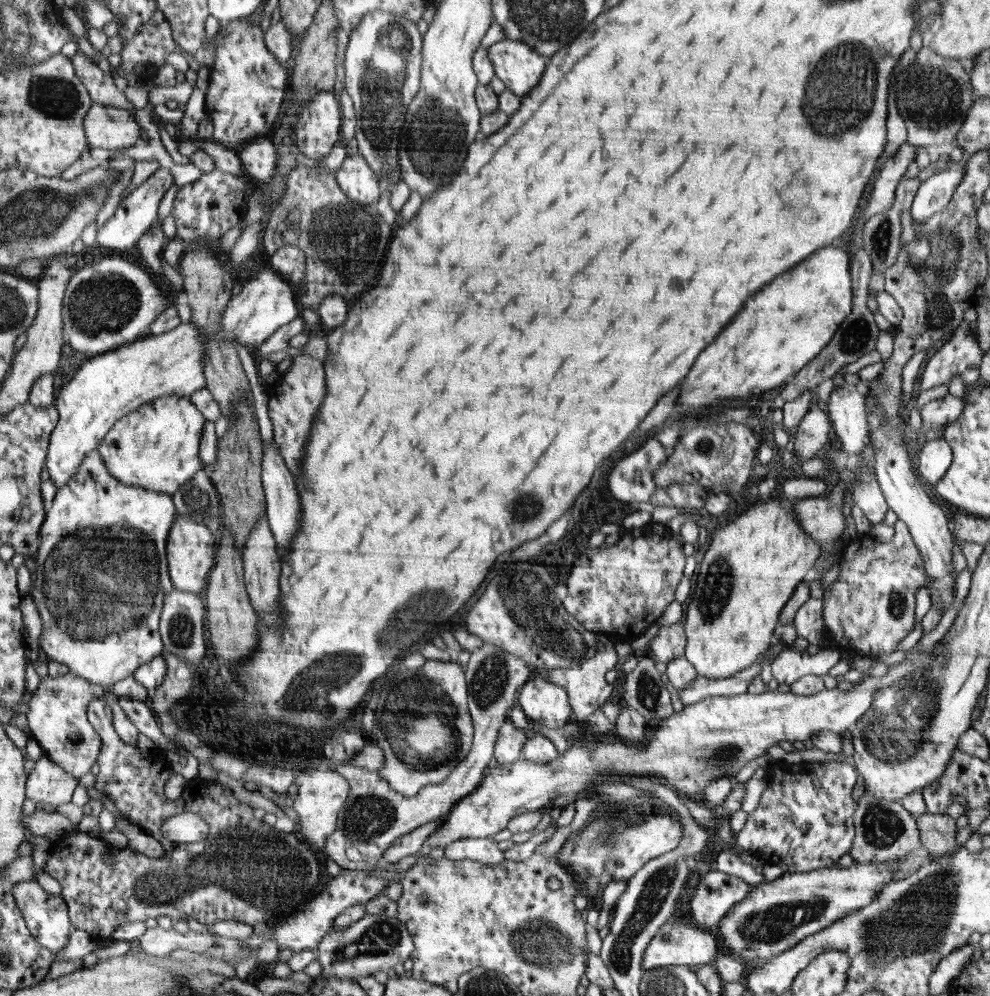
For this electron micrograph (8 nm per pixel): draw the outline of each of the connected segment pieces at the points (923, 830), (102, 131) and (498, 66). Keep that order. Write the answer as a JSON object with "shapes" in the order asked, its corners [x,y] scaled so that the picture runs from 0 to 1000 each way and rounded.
{"shapes":[[[[937,815],[924,820],[930,839],[930,849],[937,854],[940,862],[960,859],[970,850],[966,846],[966,822],[957,816]]],[[[94,103],[85,128],[92,149],[129,149],[143,139],[143,131],[133,112],[101,103]]],[[[504,40],[492,47],[492,55],[500,75],[524,97],[542,87],[553,67],[546,53],[527,40]]]]}

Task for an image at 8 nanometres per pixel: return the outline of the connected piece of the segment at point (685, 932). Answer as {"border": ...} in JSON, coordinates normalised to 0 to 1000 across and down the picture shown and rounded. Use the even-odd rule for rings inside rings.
{"border":[[[692,921],[678,922],[672,927],[653,952],[648,962],[649,976],[663,974],[663,972],[677,970],[693,970],[703,972],[713,968],[720,968],[722,960],[725,958],[725,942],[719,938],[718,934],[703,932],[698,924]]]}

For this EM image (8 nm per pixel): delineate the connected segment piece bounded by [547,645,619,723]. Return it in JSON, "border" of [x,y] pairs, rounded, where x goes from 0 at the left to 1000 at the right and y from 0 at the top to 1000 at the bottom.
{"border":[[[620,648],[615,650],[608,650],[603,653],[603,657],[594,663],[589,663],[586,667],[578,668],[572,671],[560,671],[554,673],[554,684],[558,687],[568,688],[568,691],[574,695],[575,703],[578,705],[579,719],[590,726],[593,721],[608,707],[612,707],[616,703],[616,697],[620,693],[618,686],[614,687],[610,677],[614,673],[620,672],[624,665],[624,655]]]}

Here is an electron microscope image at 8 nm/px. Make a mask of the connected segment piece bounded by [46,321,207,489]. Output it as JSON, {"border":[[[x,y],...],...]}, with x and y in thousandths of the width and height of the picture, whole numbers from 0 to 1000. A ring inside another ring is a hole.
{"border":[[[196,322],[183,324],[174,332],[159,336],[152,336],[138,344],[124,346],[113,353],[106,353],[86,361],[74,381],[65,388],[56,400],[55,407],[61,415],[61,424],[51,438],[51,450],[46,470],[51,475],[51,481],[57,491],[63,491],[75,477],[91,454],[98,453],[103,442],[118,426],[119,422],[129,418],[130,414],[139,410],[142,406],[154,401],[170,397],[191,399],[196,394],[209,388],[207,370],[205,369],[205,357],[207,357],[207,339]]]}

